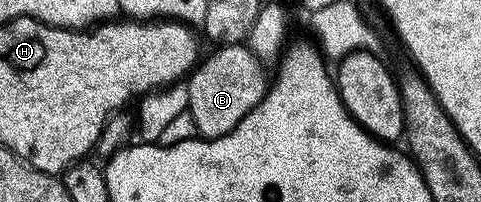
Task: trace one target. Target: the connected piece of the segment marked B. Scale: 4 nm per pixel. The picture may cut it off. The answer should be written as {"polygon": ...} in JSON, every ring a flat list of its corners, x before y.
{"polygon":[[225,45,217,50,221,51,215,52,209,60,206,58,187,79,187,115,190,120,193,118,193,123,197,126,196,134,207,140,230,135,264,101,267,94,266,68,248,46]]}

